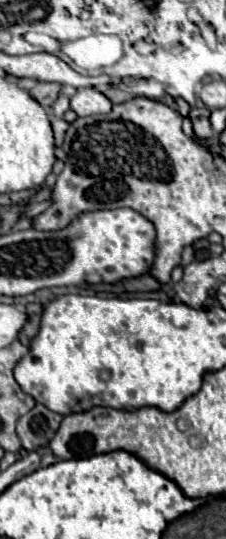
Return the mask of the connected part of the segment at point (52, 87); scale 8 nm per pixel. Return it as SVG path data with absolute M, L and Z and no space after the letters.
M39 82L35 88L29 90L29 94L47 110L59 98L59 92L61 92L61 86L57 82Z

